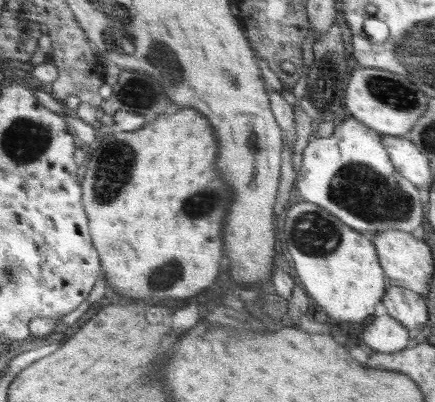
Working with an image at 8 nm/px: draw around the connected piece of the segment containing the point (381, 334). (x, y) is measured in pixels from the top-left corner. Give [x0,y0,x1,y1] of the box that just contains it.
[363,314,409,353]

